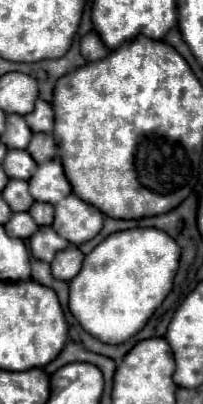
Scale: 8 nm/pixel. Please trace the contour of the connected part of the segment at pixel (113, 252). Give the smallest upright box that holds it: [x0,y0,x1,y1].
[69,227,179,345]

